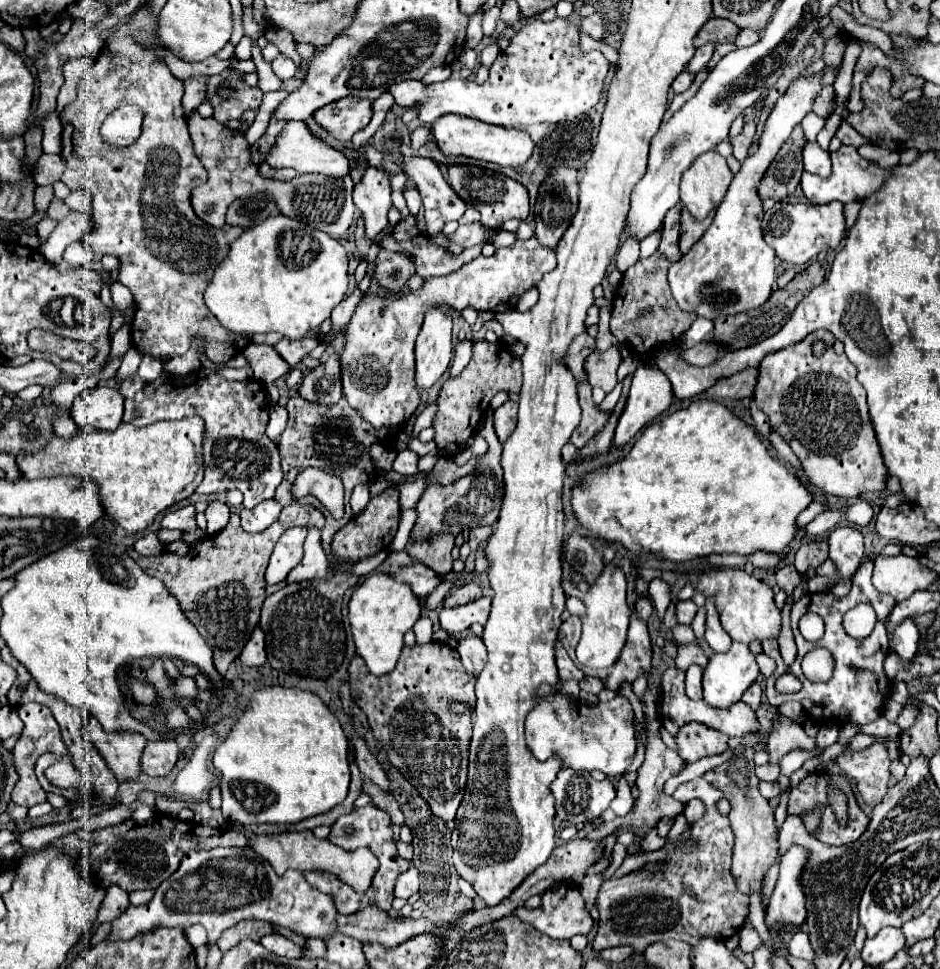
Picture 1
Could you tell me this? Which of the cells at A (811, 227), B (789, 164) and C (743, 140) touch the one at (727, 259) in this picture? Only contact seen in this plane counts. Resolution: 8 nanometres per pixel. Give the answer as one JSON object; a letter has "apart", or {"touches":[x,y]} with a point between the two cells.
{"A":{"touches":[764,238]},"B":{"touches":[771,163]},"C":{"touches":[748,153]}}

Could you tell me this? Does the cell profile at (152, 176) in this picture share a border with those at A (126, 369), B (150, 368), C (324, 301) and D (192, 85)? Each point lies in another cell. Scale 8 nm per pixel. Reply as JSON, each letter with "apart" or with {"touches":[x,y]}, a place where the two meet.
{"A":{"touches":[137,349]},"B":{"touches":[153,357]},"C":{"touches":[207,287]},"D":{"touches":[181,101]}}

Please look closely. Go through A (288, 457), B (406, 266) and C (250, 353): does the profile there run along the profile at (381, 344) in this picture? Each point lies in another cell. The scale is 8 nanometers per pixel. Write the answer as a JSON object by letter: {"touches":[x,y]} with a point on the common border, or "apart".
{"A":{"touches":[367,420]},"B":{"touches":[397,293]},"C":"apart"}

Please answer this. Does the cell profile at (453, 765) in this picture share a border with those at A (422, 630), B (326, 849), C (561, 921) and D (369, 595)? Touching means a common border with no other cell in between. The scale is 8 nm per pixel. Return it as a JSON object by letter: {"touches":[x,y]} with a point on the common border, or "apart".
{"A":{"touches":[425,643]},"B":"apart","C":"apart","D":{"touches":[382,674]}}

